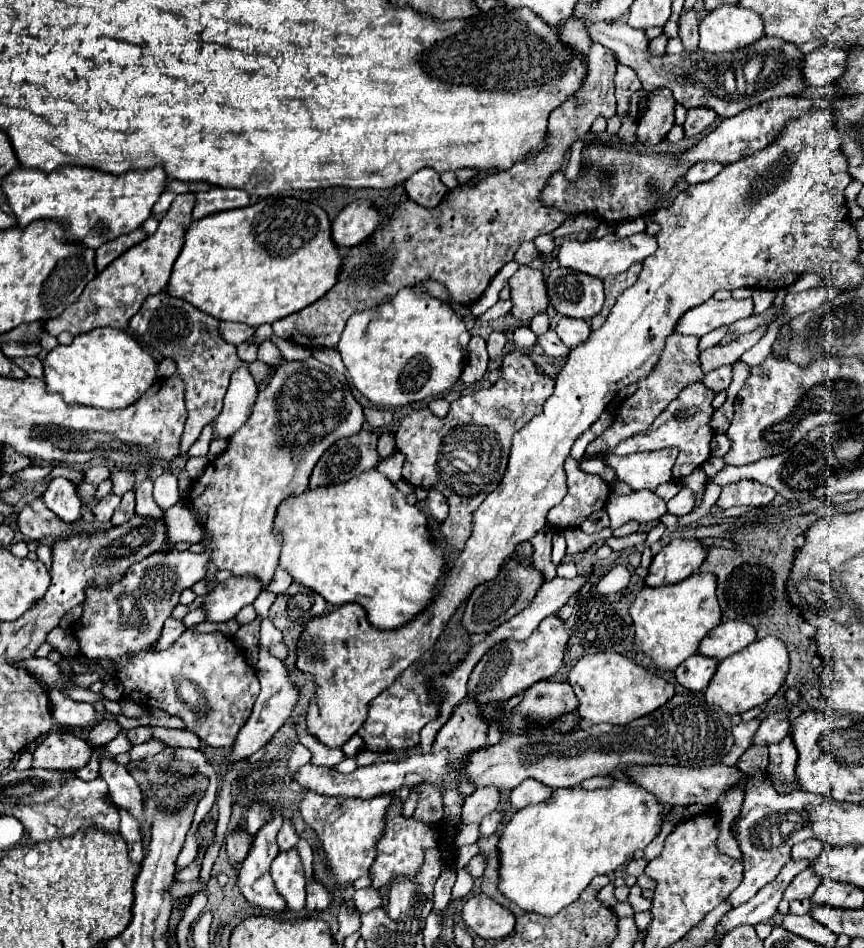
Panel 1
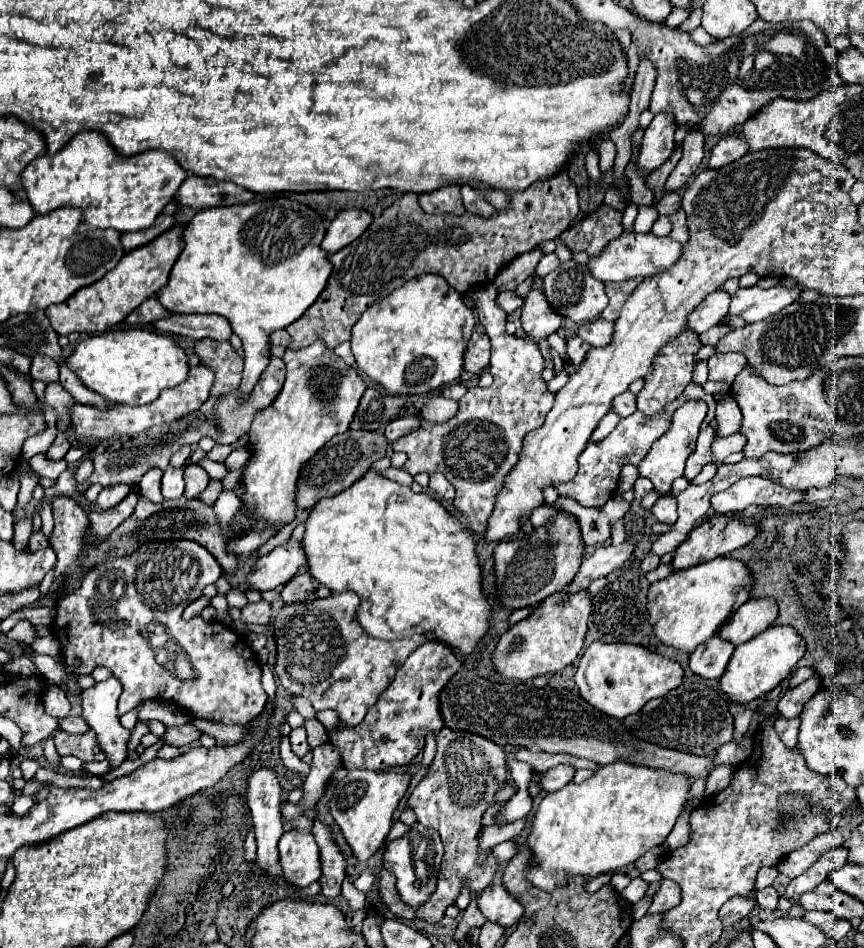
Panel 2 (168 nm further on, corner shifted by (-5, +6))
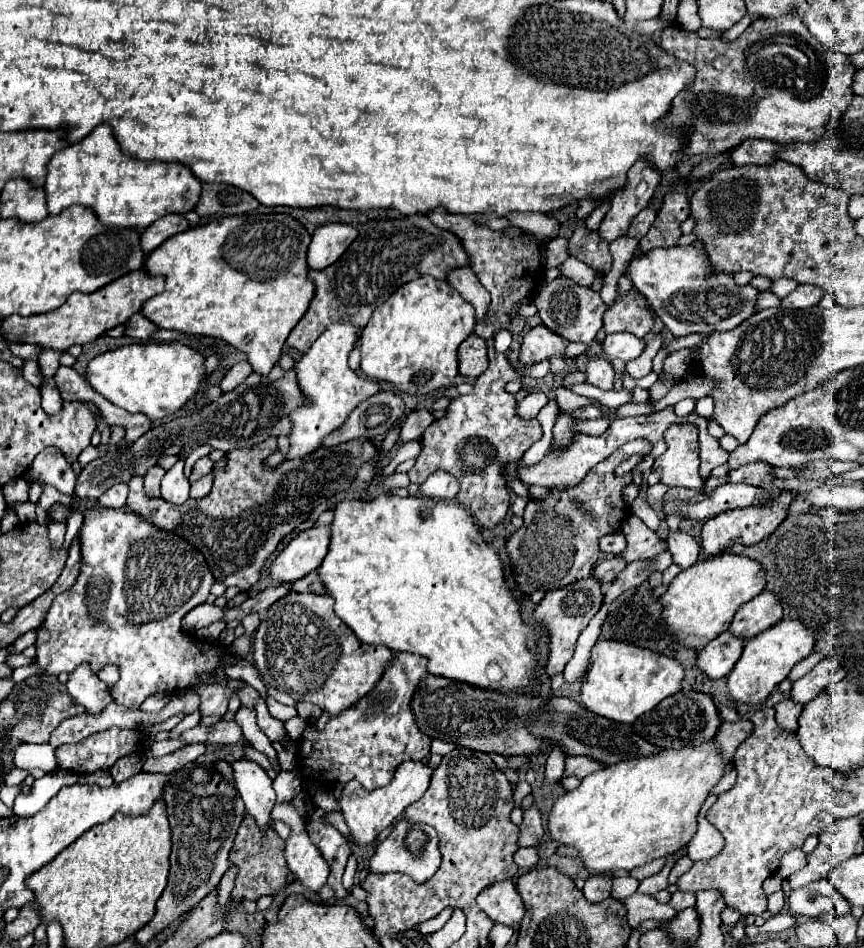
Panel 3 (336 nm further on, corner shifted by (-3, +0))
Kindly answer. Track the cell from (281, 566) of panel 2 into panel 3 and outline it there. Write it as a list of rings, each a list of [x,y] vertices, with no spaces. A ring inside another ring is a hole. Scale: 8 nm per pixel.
[[[313,526],[289,542],[275,558],[269,576],[277,582],[295,582],[317,570],[329,550],[331,526]]]

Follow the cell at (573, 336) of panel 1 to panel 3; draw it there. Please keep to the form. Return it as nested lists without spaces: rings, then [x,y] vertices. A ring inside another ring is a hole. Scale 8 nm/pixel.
[[[619,332],[619,334],[609,334],[603,342],[603,352],[605,356],[611,358],[621,358],[623,362],[629,362],[637,358],[645,350],[645,342],[635,338],[633,334]]]

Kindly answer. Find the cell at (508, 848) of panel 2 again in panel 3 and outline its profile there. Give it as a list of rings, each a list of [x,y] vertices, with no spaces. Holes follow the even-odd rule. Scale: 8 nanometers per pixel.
[[[521,848],[515,854],[515,864],[523,870],[531,870],[535,868],[539,862],[539,850],[537,848]]]

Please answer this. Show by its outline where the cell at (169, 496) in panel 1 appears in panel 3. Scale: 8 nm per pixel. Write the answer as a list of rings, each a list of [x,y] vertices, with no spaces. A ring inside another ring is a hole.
[[[177,460],[173,468],[167,470],[167,474],[161,480],[161,498],[173,504],[183,504],[189,498],[189,480],[183,472],[185,462]]]

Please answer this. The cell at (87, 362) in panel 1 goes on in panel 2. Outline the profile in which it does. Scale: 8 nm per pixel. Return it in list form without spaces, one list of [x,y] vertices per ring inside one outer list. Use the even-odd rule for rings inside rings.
[[[145,328],[109,330],[81,340],[71,356],[65,358],[77,378],[105,400],[129,406],[153,402],[163,390],[181,384],[189,372],[185,352],[167,334],[157,334]]]

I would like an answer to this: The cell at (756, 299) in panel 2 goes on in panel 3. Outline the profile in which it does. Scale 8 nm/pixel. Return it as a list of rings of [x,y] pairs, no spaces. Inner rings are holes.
[[[799,284],[797,290],[793,290],[787,298],[783,298],[783,306],[787,308],[811,308],[817,306],[821,296],[825,294],[825,290],[821,290],[819,286],[813,284]]]

